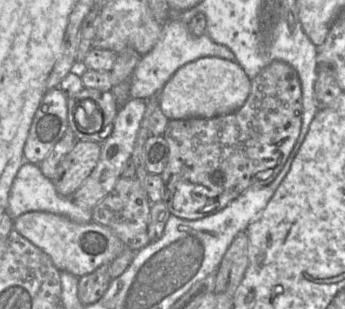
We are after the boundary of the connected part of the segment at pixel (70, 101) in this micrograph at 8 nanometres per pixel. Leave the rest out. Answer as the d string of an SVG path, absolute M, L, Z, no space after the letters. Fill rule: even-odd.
M84 87L80 92L74 96L67 97L67 117L69 123L69 130L71 127L76 127L73 119L73 105L85 99L91 99L96 103L102 116L102 129L95 134L84 134L82 140L100 143L105 140L112 132L114 119L118 112L114 95L111 91L101 91L98 89Z

